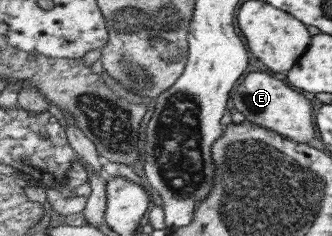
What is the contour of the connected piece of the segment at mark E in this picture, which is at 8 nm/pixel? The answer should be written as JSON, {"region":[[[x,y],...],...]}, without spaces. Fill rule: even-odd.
{"region":[[[254,71],[241,77],[229,94],[229,100],[245,121],[272,130],[296,143],[307,143],[313,136],[311,103],[301,93],[293,92],[283,82],[269,76],[269,72]]]}

